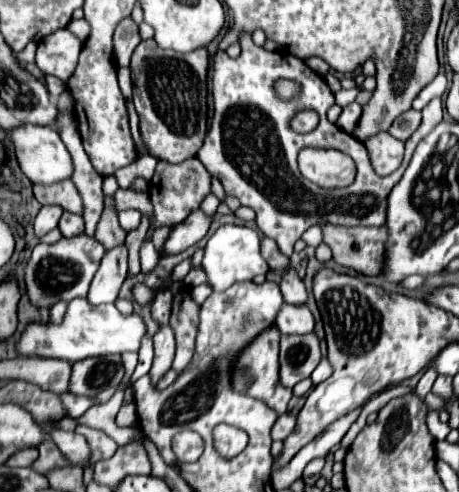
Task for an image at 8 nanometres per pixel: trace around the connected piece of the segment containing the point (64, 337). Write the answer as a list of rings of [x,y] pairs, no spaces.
[[[76,298],[68,304],[68,310],[60,324],[54,322],[30,322],[16,342],[16,350],[22,356],[38,358],[58,358],[68,362],[78,362],[92,356],[108,356],[122,352],[138,352],[140,340],[146,334],[146,326],[140,316],[122,316],[114,304],[90,306],[86,298]]]

